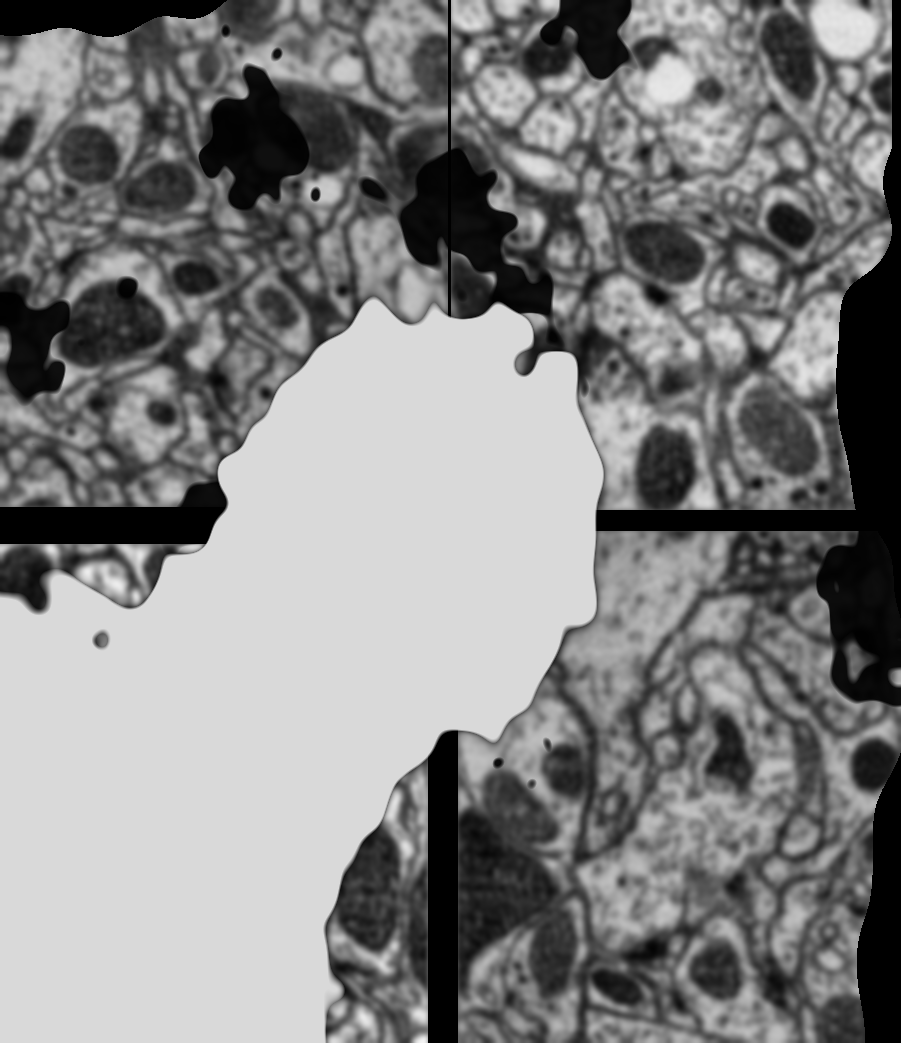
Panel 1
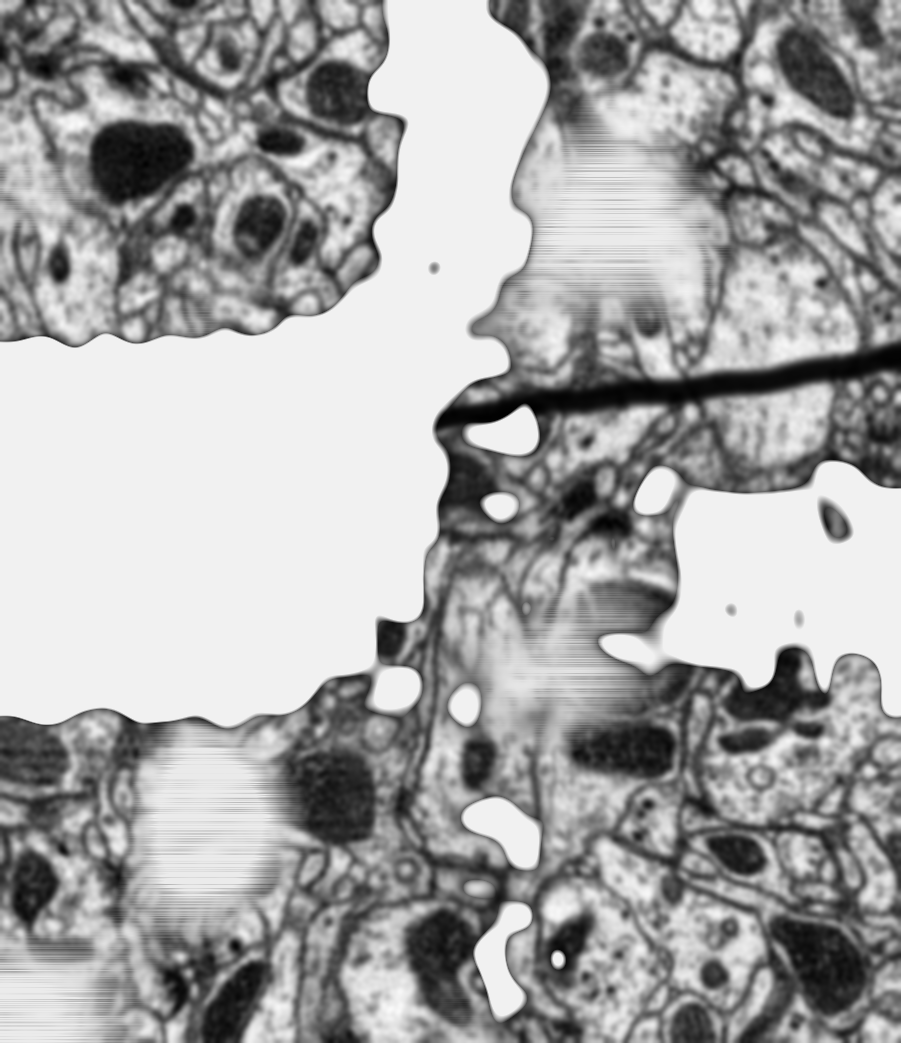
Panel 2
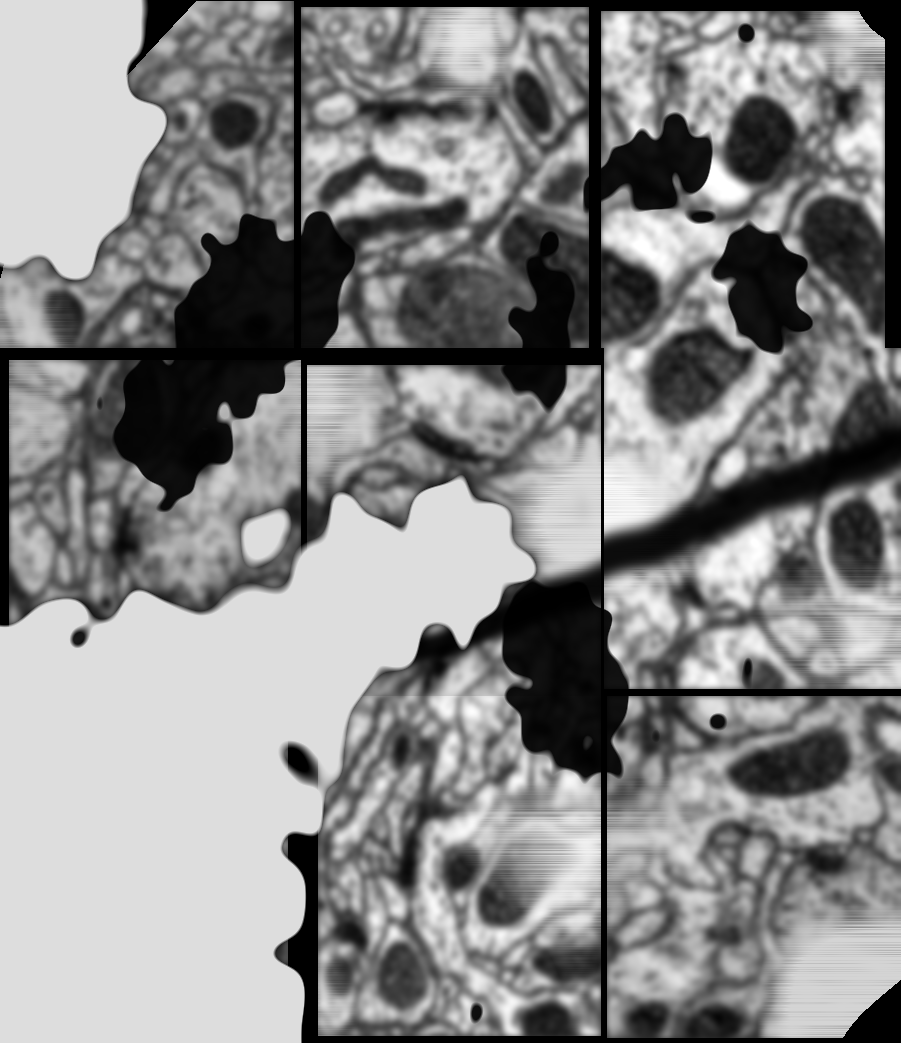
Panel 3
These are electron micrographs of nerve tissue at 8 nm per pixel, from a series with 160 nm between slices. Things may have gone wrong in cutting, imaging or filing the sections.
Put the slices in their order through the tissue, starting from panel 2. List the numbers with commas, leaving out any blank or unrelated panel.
2, 3, 1

